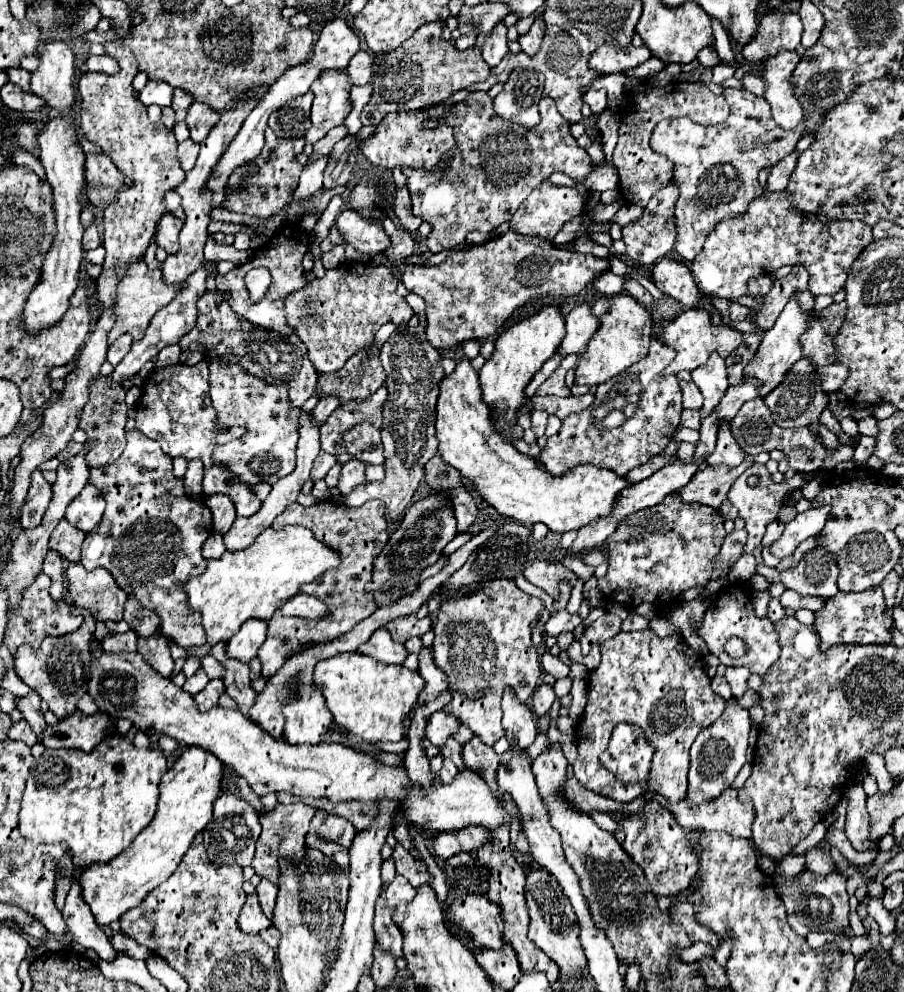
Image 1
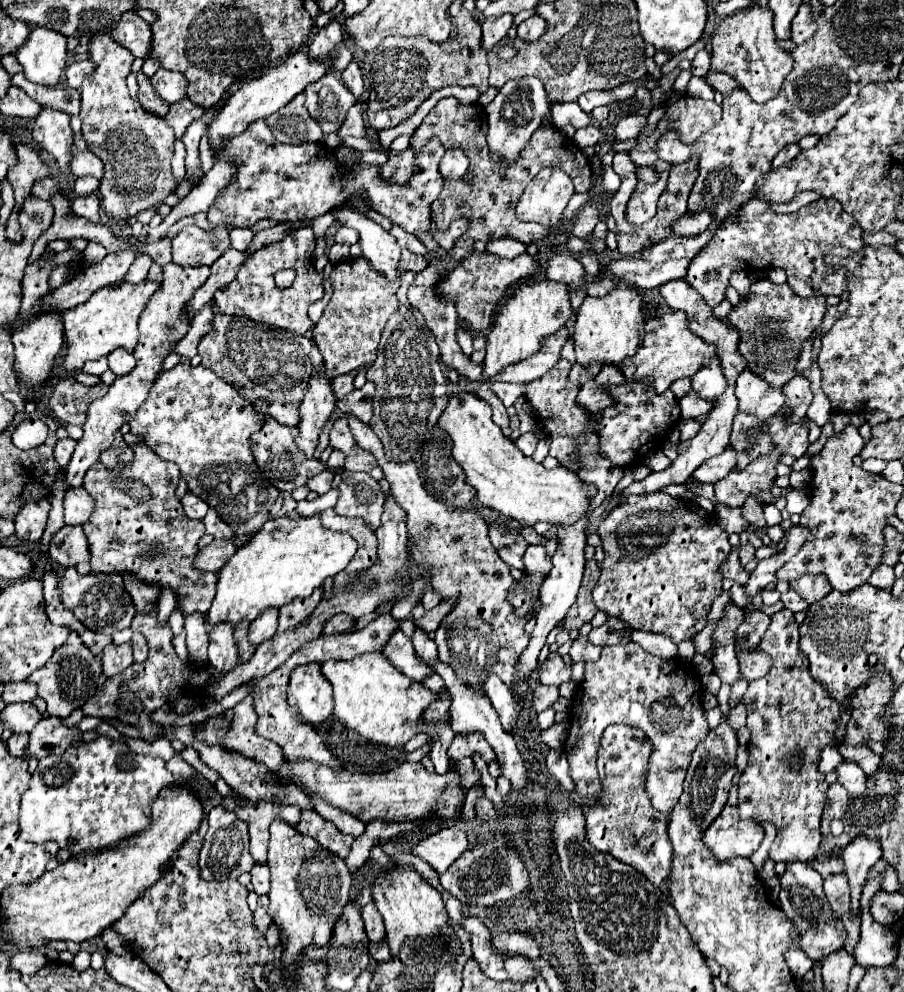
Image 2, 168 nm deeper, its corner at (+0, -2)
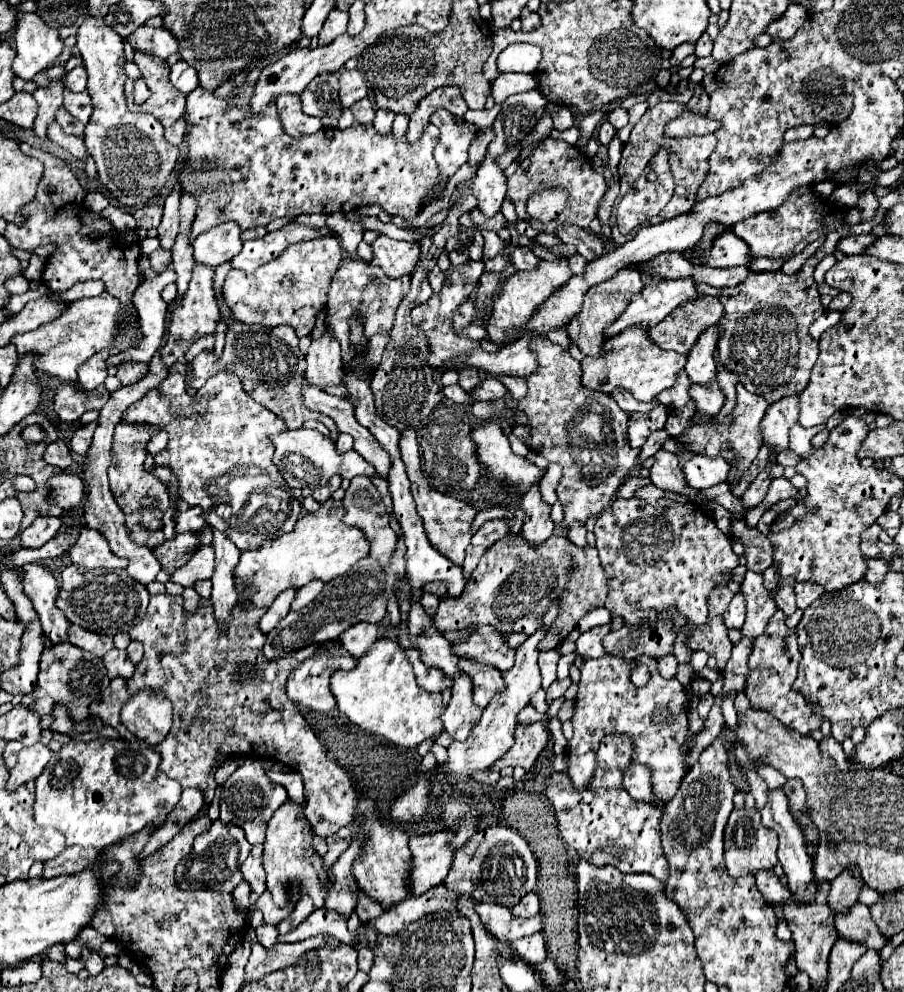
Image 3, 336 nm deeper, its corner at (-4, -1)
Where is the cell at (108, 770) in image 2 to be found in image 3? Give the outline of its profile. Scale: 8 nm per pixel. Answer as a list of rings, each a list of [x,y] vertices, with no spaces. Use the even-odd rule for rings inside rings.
[[[98,737],[94,741],[68,741],[48,767],[44,767],[42,775],[36,777],[36,803],[34,803],[34,819],[38,825],[50,823],[66,837],[66,845],[80,845],[80,847],[96,847],[104,849],[120,839],[140,831],[146,823],[162,821],[164,807],[172,807],[178,803],[182,787],[168,779],[160,767],[160,753],[138,745],[128,743],[124,739],[108,739]]]

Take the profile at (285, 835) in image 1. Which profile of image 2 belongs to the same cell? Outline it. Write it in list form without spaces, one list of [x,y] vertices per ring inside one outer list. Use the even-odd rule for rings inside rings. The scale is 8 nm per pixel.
[[[224,796],[222,806],[226,810],[234,810],[234,814],[248,824],[250,832],[250,854],[256,862],[266,862],[266,848],[268,848],[268,826],[272,820],[280,818],[286,820],[290,826],[296,826],[300,820],[300,806],[294,804],[280,804],[280,802],[244,802],[238,804],[234,798]]]

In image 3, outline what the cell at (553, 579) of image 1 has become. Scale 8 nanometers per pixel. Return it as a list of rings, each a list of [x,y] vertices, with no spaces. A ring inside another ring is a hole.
[[[532,487],[532,491],[528,491],[528,495],[524,495],[524,499],[520,501],[520,509],[530,517],[522,525],[522,537],[530,547],[538,549],[554,529],[554,523],[550,519],[550,505],[542,499],[538,487]]]

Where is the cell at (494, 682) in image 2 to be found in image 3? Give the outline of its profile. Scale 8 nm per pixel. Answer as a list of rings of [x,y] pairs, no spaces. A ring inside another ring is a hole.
[[[460,659],[460,669],[468,673],[476,685],[476,705],[486,707],[494,695],[504,691],[502,671],[496,671],[496,667],[484,667],[482,663],[468,663],[468,659]]]

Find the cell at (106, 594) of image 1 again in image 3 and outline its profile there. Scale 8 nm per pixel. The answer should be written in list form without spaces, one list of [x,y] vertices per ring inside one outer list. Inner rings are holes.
[[[68,565],[62,571],[56,605],[64,611],[70,623],[78,623],[92,633],[116,635],[118,631],[128,631],[136,623],[140,623],[140,619],[144,619],[148,597],[150,593],[146,591],[146,587],[130,579],[124,569],[78,573],[76,565]]]

